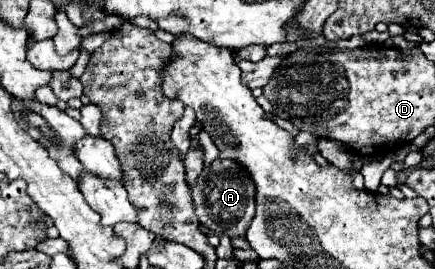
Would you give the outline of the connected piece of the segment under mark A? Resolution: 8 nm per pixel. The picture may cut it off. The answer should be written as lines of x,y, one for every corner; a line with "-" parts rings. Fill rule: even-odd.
214,159
210,167
204,167
198,175
198,181
190,187
190,195
194,201
194,211
200,221
200,225
206,225
214,233
234,237
244,237
250,221
256,213
256,201
254,201
254,181
250,181
250,173
242,169
236,161
230,159

